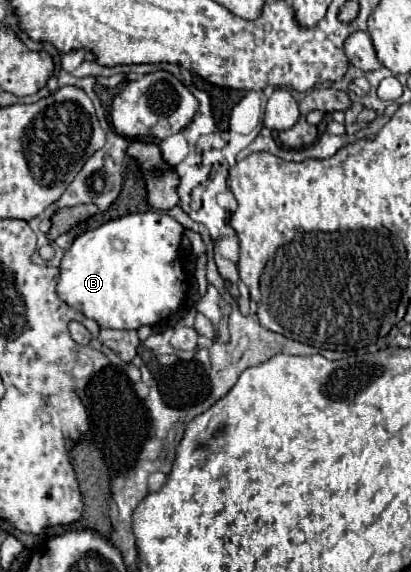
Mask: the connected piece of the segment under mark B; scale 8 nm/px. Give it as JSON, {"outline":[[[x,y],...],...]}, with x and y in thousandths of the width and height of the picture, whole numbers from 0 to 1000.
{"outline":[[[348,371],[255,388],[178,420],[148,455],[139,517],[231,559],[241,573],[333,577],[416,552],[450,521],[450,490],[426,465],[445,399],[406,374]]]}

